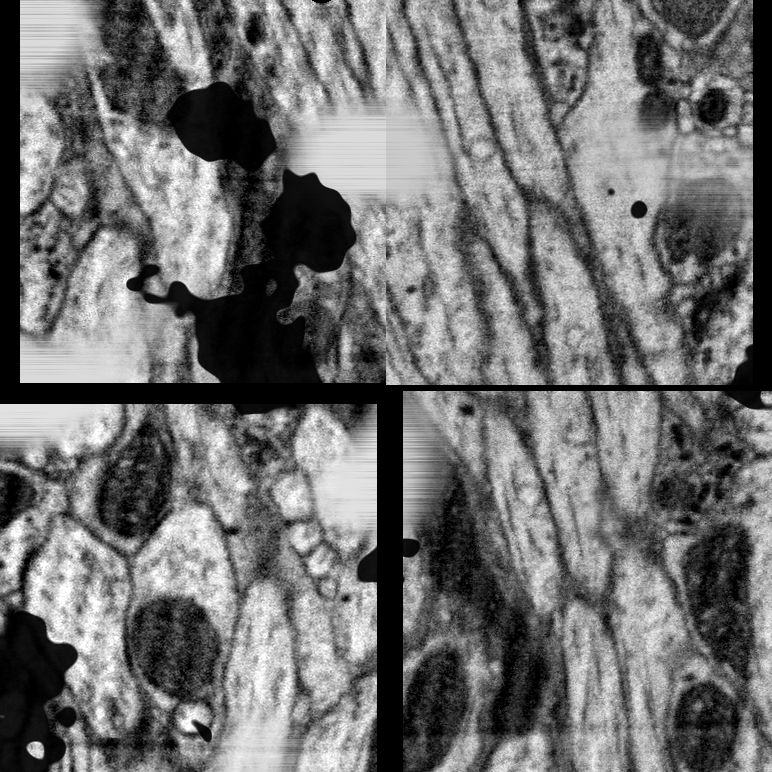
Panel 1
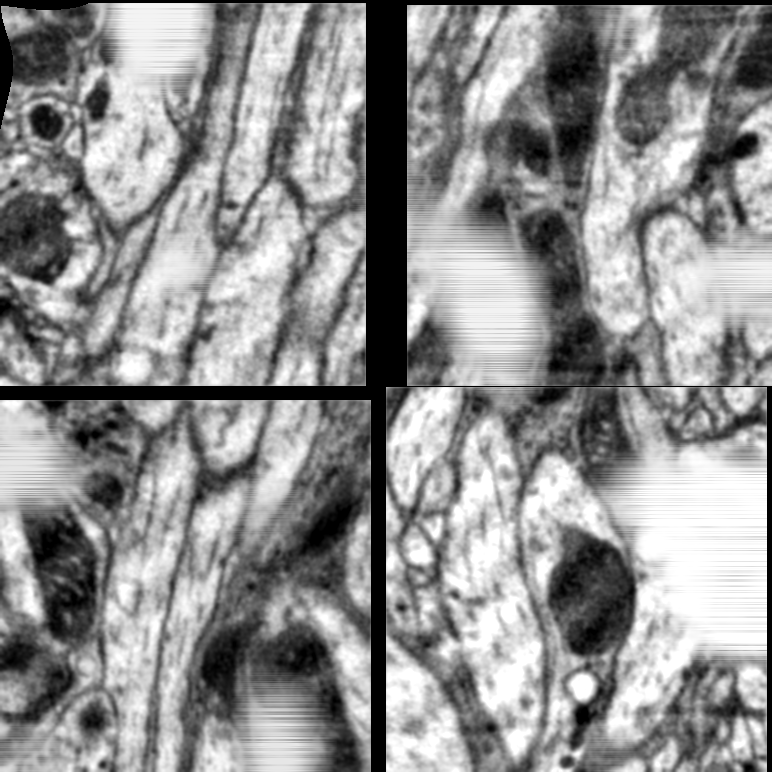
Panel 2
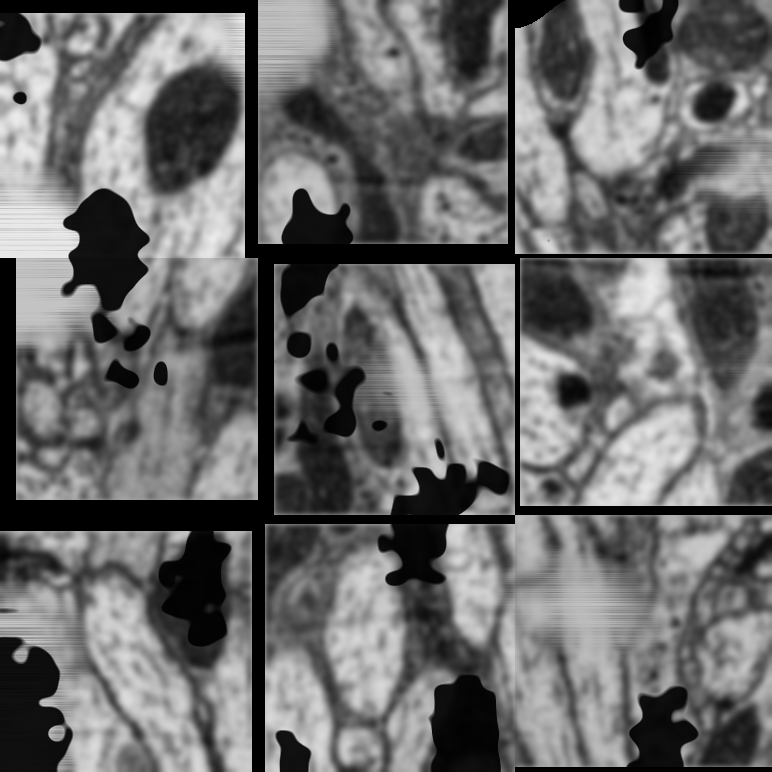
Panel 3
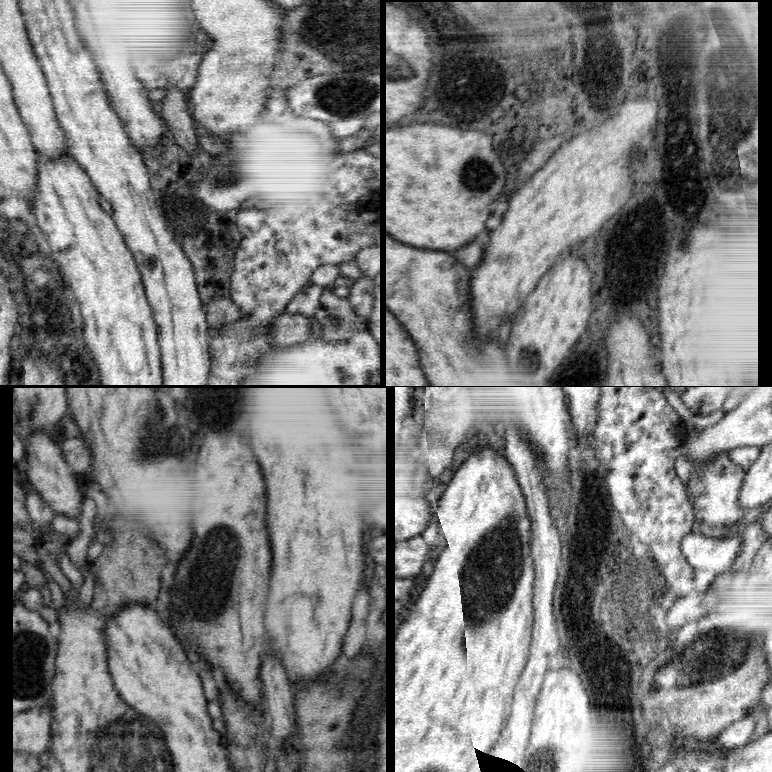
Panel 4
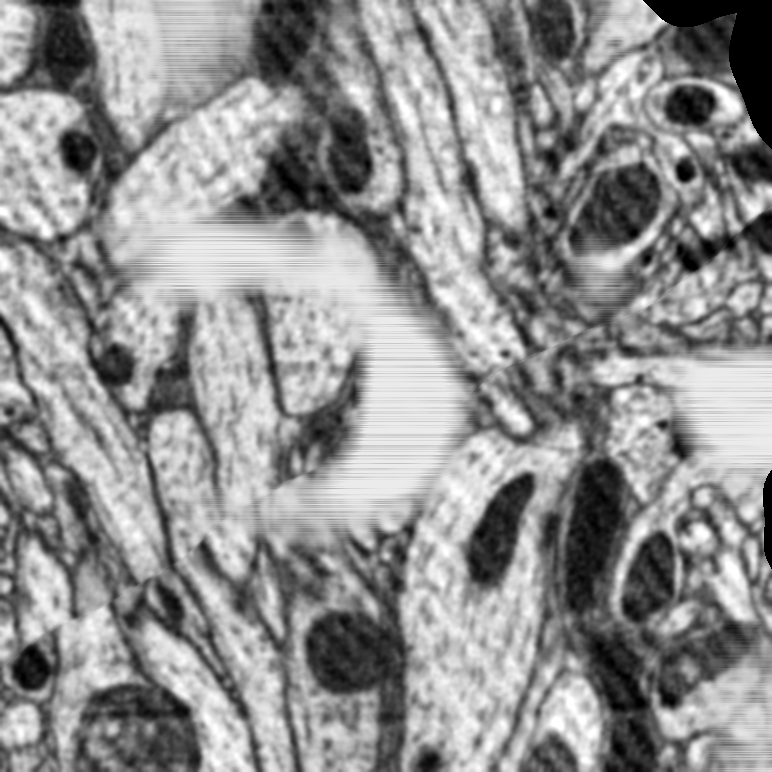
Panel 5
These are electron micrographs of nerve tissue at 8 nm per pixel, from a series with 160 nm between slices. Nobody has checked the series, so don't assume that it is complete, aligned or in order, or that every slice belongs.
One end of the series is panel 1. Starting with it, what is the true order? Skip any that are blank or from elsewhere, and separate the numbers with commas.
1, 2, 3, 4, 5

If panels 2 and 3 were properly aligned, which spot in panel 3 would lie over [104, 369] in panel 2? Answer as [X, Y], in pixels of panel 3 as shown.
[652, 614]

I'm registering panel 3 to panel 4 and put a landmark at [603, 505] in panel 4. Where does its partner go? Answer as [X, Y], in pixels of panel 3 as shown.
[356, 3]

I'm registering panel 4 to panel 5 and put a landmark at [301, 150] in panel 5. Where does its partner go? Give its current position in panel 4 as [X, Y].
[696, 141]

